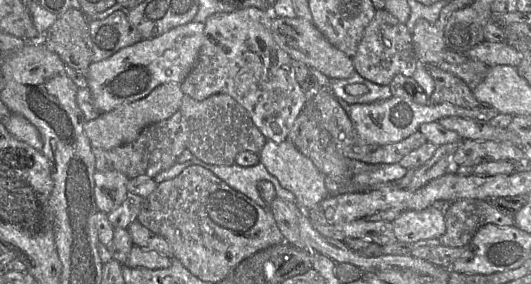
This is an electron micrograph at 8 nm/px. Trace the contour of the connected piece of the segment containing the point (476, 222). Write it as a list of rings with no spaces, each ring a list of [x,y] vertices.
[[[461,199],[445,209],[445,224],[446,231],[438,238],[440,245],[467,247],[482,226],[512,226],[514,215],[502,212],[487,200]]]

